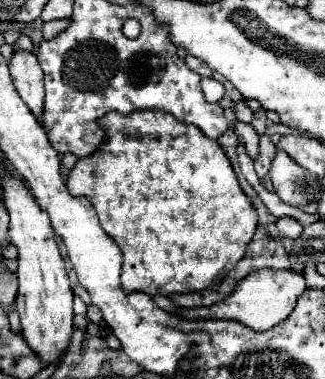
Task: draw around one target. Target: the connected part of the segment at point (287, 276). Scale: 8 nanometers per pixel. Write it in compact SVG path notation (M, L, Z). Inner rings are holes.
M261 268L249 272L237 286L235 290L221 302L207 306L207 308L185 308L181 314L185 318L193 320L207 320L207 318L227 318L227 320L237 320L257 332L269 330L277 322L285 320L285 316L291 314L293 306L297 304L297 298L307 290L305 286L305 276L303 272L295 270L275 270L275 268Z

